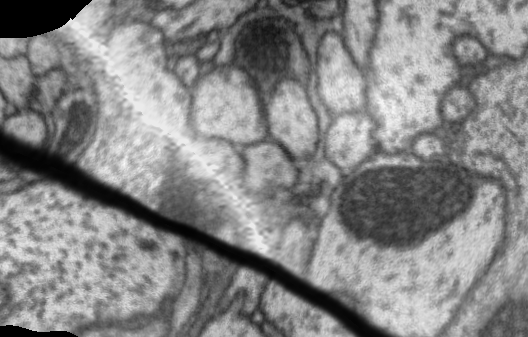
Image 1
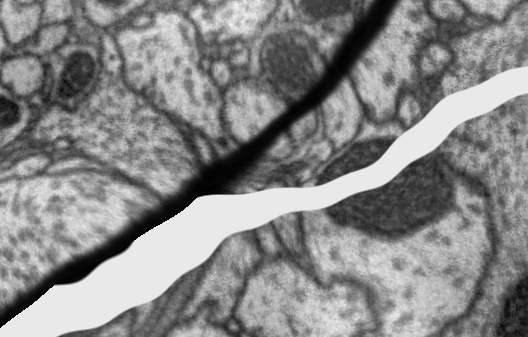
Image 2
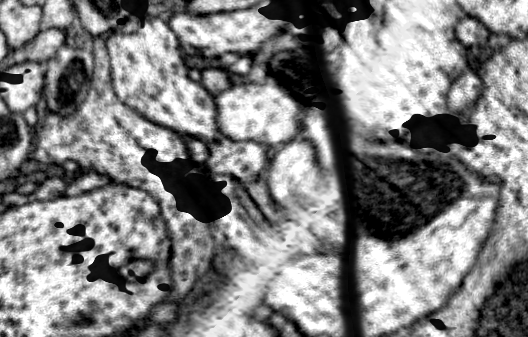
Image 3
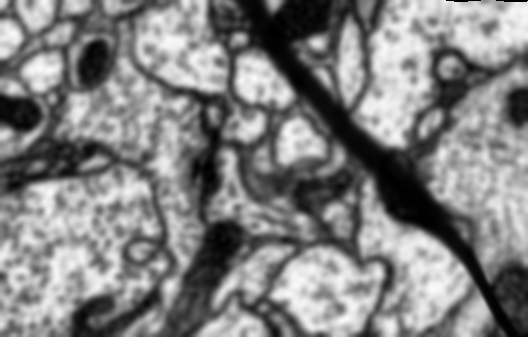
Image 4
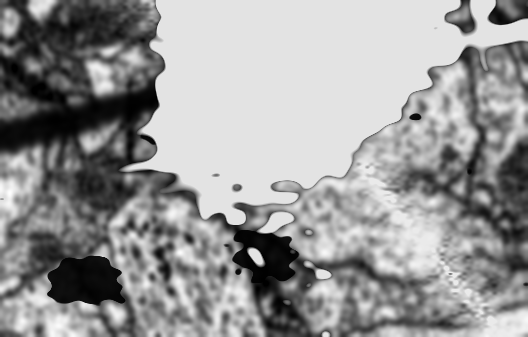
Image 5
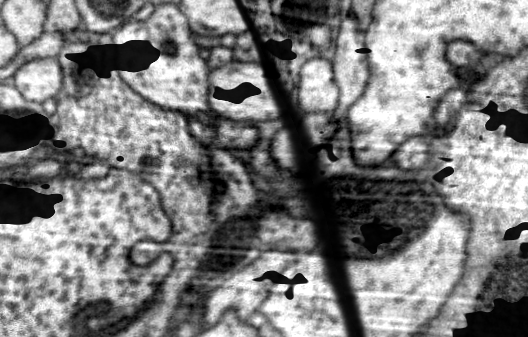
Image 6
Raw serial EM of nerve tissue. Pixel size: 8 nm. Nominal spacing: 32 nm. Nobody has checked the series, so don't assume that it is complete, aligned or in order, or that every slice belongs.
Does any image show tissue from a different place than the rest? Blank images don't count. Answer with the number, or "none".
5

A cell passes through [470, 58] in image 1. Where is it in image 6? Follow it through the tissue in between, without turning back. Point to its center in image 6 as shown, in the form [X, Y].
[461, 54]

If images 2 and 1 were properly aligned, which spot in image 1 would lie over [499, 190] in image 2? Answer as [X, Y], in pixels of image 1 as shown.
[515, 189]

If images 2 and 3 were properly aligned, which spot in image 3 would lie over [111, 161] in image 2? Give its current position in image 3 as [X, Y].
[120, 174]

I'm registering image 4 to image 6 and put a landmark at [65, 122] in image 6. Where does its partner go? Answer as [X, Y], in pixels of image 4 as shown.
[67, 115]

